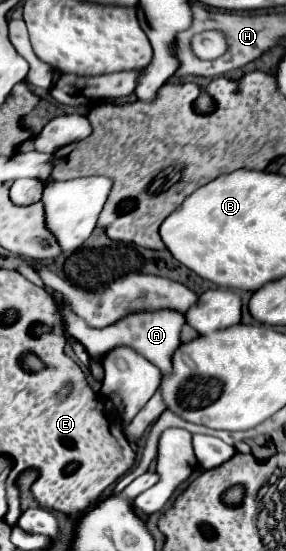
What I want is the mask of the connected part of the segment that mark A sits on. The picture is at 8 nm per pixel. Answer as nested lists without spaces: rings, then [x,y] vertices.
[[[65,302],[61,304],[63,308],[63,316],[65,316],[65,322],[67,322],[67,330],[73,338],[77,338],[91,356],[105,356],[105,352],[109,352],[113,346],[117,344],[127,344],[131,346],[133,350],[137,350],[141,356],[145,356],[149,362],[153,362],[161,374],[171,374],[173,372],[173,352],[181,346],[181,328],[185,324],[185,318],[181,314],[173,314],[173,312],[167,312],[167,310],[161,310],[161,314],[131,314],[129,318],[117,322],[117,326],[107,326],[103,330],[97,330],[97,328],[89,328],[85,326],[83,318],[75,312],[71,312]]]

